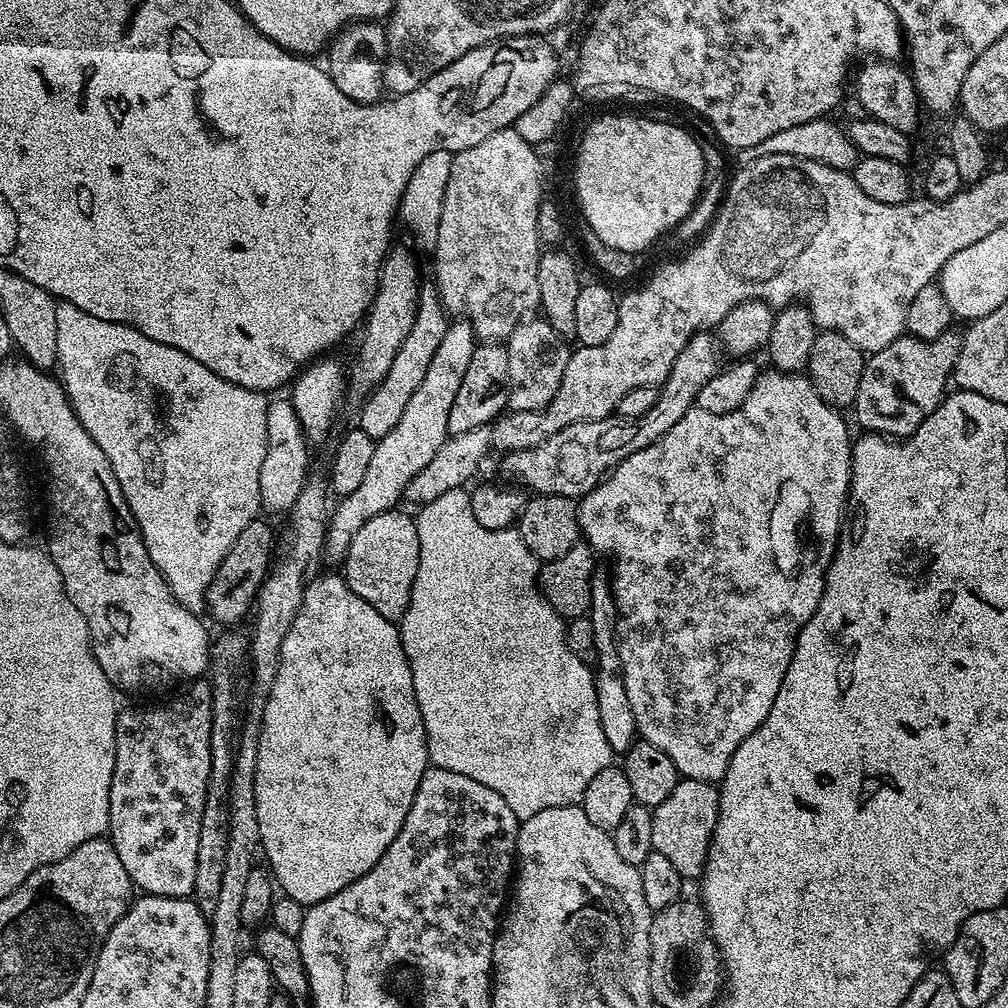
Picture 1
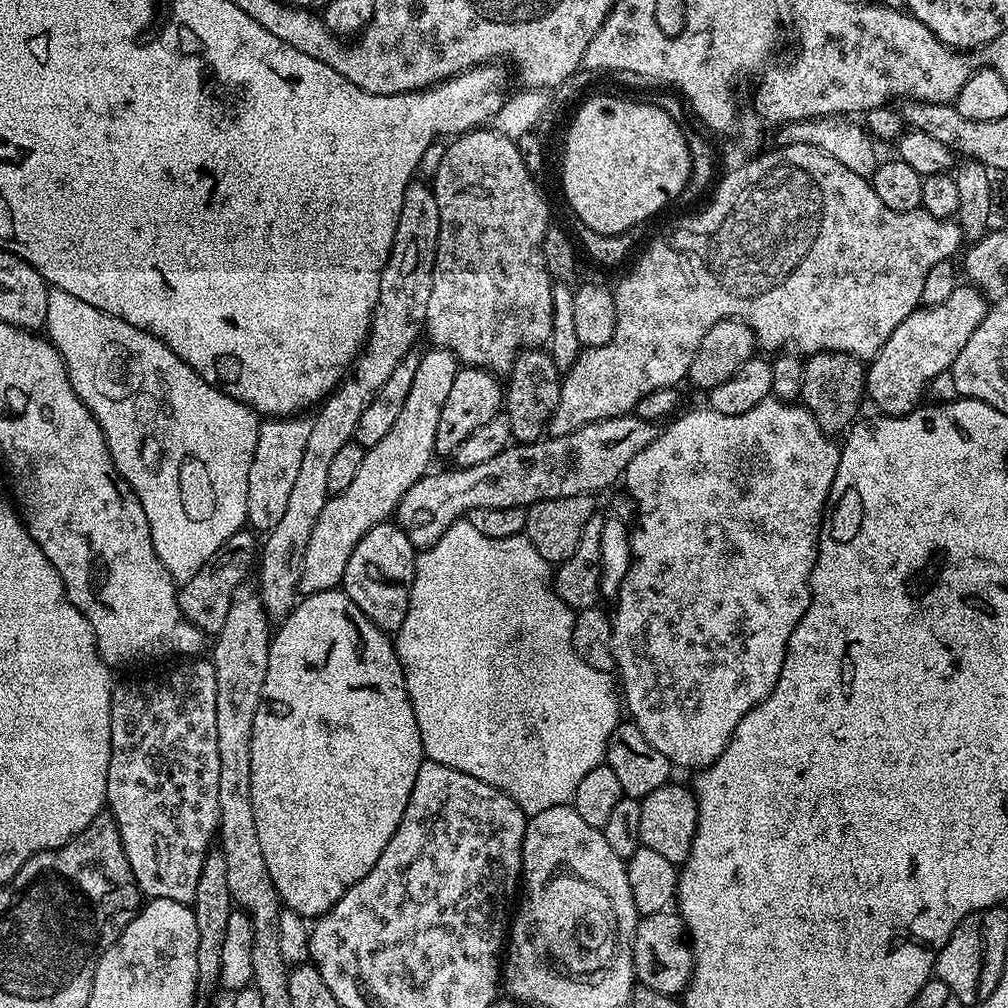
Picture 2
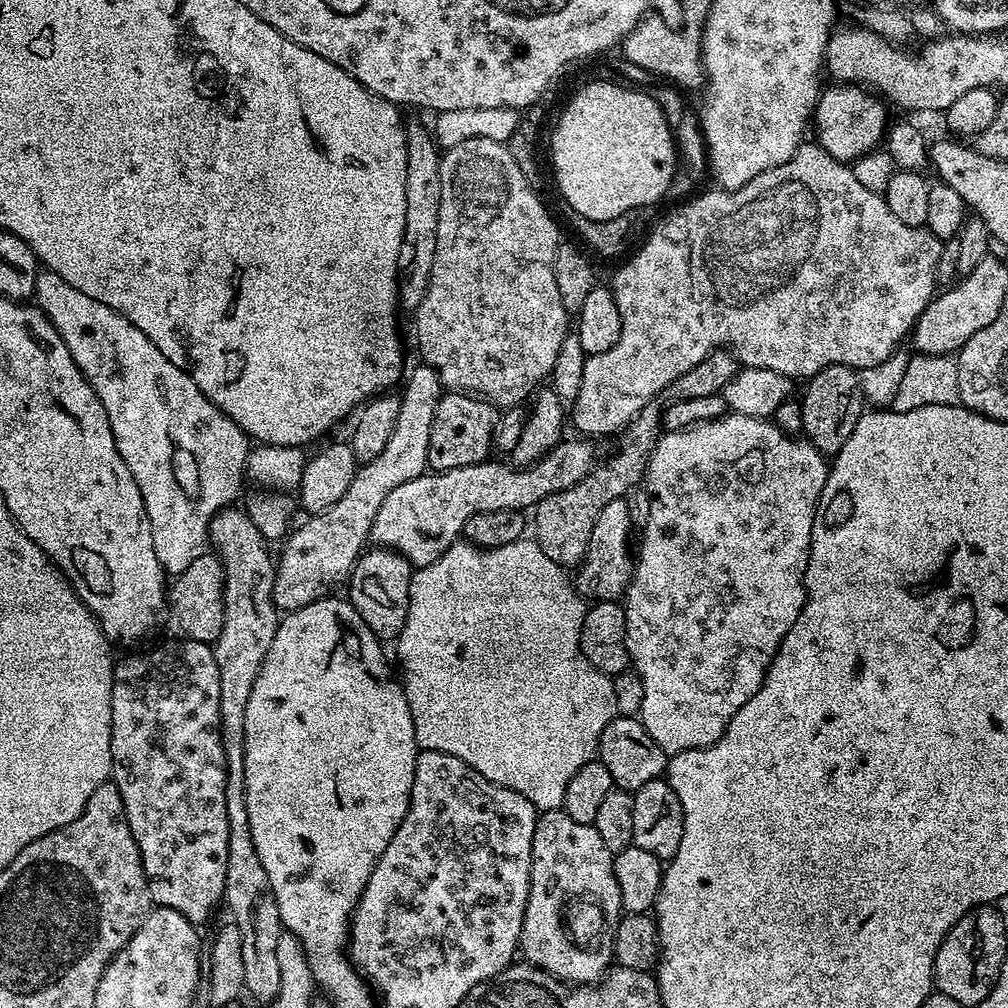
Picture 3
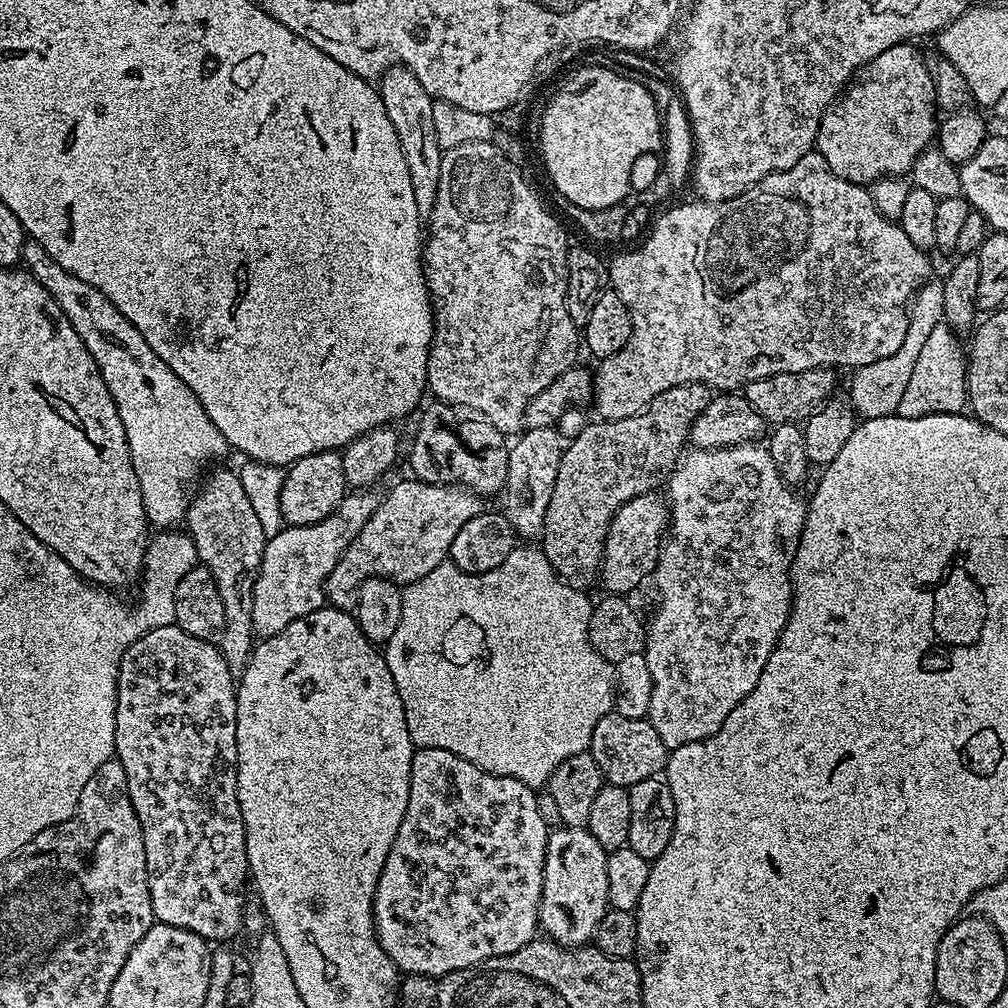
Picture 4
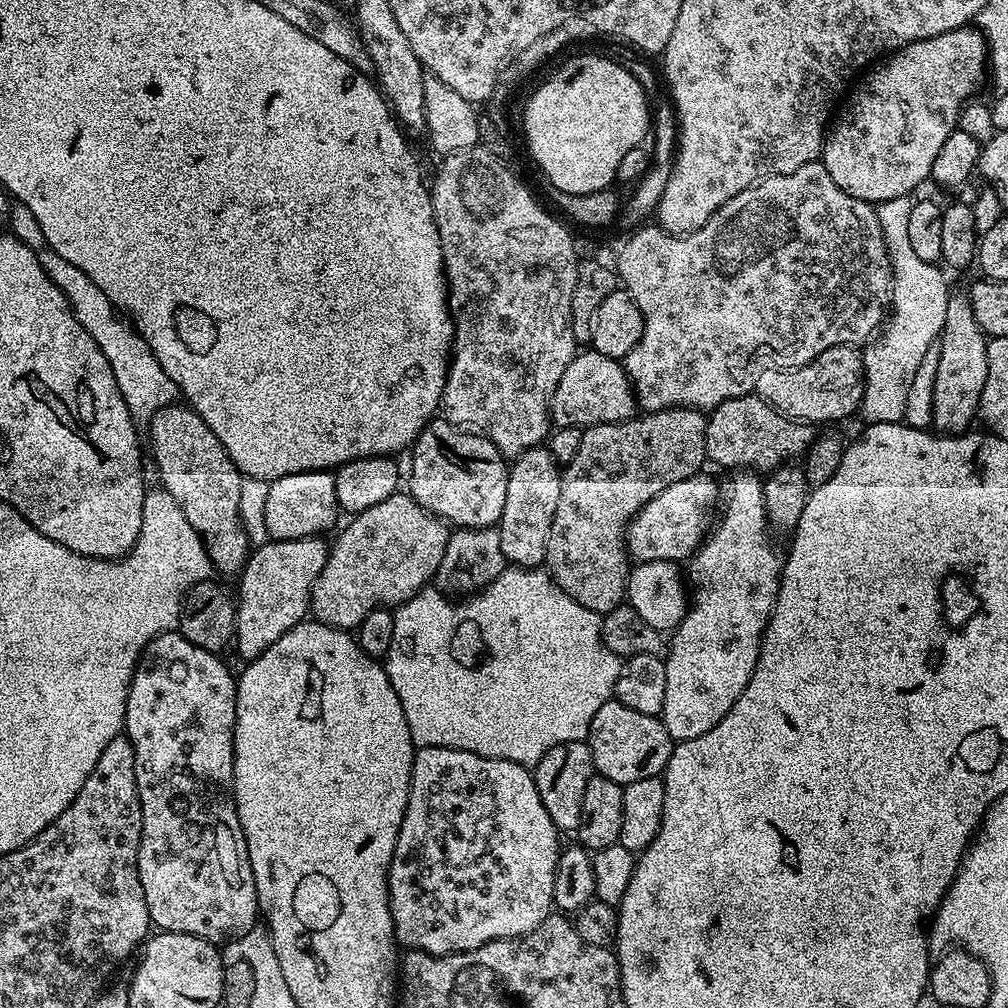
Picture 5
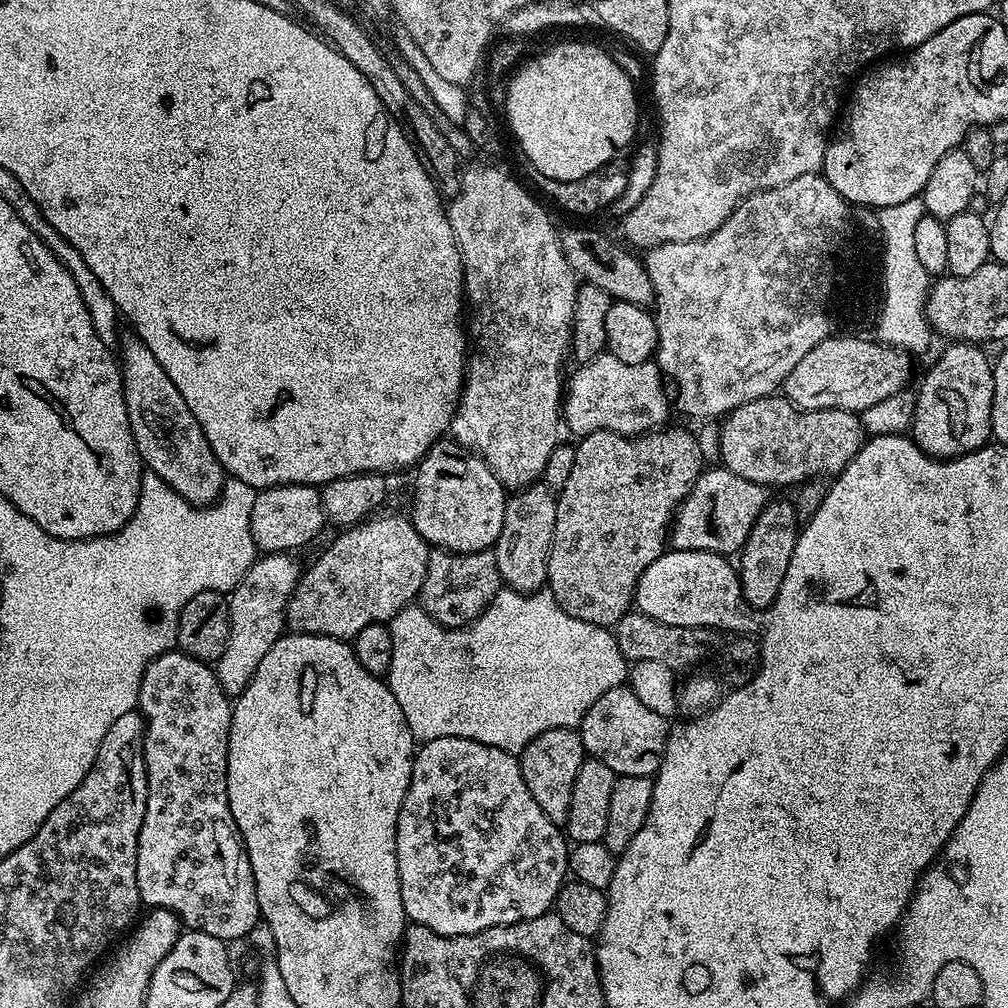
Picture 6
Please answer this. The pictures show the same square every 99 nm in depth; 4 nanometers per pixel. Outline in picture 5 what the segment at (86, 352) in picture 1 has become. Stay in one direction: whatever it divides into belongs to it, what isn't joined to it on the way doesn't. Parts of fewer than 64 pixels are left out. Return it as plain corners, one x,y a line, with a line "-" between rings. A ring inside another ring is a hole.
13,203
6,224
11,235
17,236
26,246
30,246
30,250
36,252
42,270
46,270
54,286
58,286
58,290
66,294
74,318
82,322
82,330
86,330
86,334
90,334
90,338
98,342
98,350
106,354
106,362
110,362
110,370
114,370
118,390
122,390
122,398
126,398
126,406
133,420
147,422
159,408
175,405
178,400
176,383
168,377
166,370
162,370
162,366
158,366
158,358
154,358
148,343
114,307
110,298
106,298
106,294
102,294
102,290
98,290
98,286
94,286
94,282
90,282
90,278
86,278
86,274
78,270
78,266
66,262
66,258
62,258
62,254
58,254
58,250
54,250
50,242
46,242
42,226
38,226
38,218
30,214
28,207

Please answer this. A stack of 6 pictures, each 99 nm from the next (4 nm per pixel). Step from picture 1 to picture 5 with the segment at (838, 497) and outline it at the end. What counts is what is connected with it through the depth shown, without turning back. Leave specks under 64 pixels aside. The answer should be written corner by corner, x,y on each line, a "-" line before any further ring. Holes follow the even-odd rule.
736,470
729,476
732,477
718,488
719,515
715,517
704,543
687,561
686,576
694,591
690,596
688,613
671,633
663,657
666,696
659,717
674,742
698,738
706,734
706,730
714,730
714,726
726,718
734,702
738,702
756,669
760,644
764,641
764,627
772,616
780,589
782,556
776,553
768,537
770,528
764,515
764,485
761,477
751,470

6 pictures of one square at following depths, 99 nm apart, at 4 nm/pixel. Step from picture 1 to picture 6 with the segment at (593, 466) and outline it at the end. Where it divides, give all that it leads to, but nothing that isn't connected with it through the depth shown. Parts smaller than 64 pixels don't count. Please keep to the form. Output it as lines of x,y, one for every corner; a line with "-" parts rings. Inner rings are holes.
388,511
373,514
362,523
343,529
340,537
309,568
307,565
288,603
286,624
292,632
351,641
358,630
366,630
366,626
391,622
403,608
409,607
419,597
420,587
426,578
430,546
422,534
418,534
407,515
399,516

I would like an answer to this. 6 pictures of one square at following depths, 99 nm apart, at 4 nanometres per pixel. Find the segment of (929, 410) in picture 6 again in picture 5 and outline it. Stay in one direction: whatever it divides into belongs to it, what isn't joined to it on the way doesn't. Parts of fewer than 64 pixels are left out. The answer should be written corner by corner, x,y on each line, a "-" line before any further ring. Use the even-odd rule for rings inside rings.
949,295
946,302
946,322
944,329
940,331
938,347
940,357
938,358
937,378
934,379
933,392
933,418
931,427
940,434
959,434
967,432
973,427
972,419
977,419
980,411
980,395
986,386
986,350
988,349
989,337
978,327
978,318
974,318
972,303
967,295

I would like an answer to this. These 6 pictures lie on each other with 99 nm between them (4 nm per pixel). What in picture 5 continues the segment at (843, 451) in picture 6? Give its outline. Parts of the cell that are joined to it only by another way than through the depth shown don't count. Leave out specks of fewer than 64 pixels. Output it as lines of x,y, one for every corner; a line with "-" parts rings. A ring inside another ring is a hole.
755,394
730,398
711,409
707,418
705,457
727,470
751,470
757,474
767,474
773,468
781,467
780,456
799,457
814,439
813,433
803,432
808,430
780,415
778,410

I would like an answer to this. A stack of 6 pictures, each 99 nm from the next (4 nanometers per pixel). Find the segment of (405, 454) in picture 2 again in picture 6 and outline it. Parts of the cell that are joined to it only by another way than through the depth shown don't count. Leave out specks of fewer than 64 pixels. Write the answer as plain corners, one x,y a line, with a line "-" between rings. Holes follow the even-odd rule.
269,552
261,555
250,566
250,570
246,570
239,586
232,589
227,597
230,638
226,638
226,650
222,650
222,658
215,661
214,667
218,682
229,698
235,698
244,693
246,686
250,686
250,682
254,678
254,670
258,670
258,662
262,662
262,658
266,658
270,646
274,646
274,642
278,642
281,636
285,635
288,603
302,575
302,564
300,568
296,558
295,555
286,552

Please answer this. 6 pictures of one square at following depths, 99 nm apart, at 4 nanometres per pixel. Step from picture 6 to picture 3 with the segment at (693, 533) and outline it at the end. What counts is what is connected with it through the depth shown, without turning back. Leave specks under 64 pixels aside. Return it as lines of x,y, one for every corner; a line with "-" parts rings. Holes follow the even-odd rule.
627,499
609,502
602,509
602,514
598,514
594,530
590,530
586,554
574,572
576,591
585,601
619,601
628,590
634,567
634,552
628,549
628,539
632,536
632,516
628,513
628,503

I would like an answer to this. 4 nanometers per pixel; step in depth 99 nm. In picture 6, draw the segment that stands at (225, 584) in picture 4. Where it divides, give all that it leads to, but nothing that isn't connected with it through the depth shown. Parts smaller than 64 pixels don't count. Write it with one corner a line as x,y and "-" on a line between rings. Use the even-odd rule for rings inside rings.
121,335
118,340
118,363
120,377
124,380
126,414
130,418
130,430
143,467
158,474
158,478
165,480
187,504
215,504
224,491
226,473
223,466
214,450
210,450
210,442
206,442
206,434
198,418
194,418
194,414
190,414
190,406
182,402
178,386
170,382
158,358
150,354
150,346
146,346
140,336
127,335

